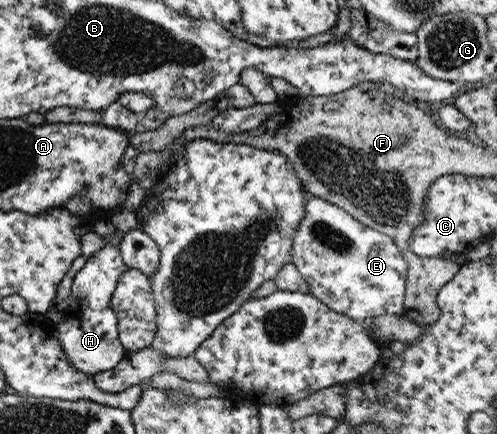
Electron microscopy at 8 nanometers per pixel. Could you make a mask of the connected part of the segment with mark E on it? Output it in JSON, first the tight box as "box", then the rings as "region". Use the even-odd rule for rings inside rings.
{"box":[291,194,407,321],"region":[[[306,194],[304,214],[295,229],[291,252],[292,263],[305,279],[309,293],[315,295],[330,310],[353,320],[366,321],[385,314],[402,314],[407,278],[407,261],[391,238],[365,226],[345,210],[327,200]]]}

